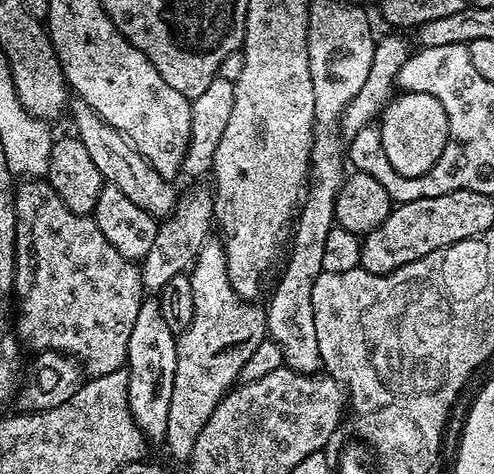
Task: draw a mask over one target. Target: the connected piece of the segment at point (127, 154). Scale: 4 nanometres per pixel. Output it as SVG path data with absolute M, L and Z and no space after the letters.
M78 97L73 98L70 103L70 115L71 111L72 123L76 126L75 138L80 139L82 145L86 145L86 153L90 153L94 169L98 169L105 184L118 188L125 197L134 201L134 205L138 205L138 209L146 209L146 213L150 213L157 221L167 219L168 214L176 208L178 198L177 188L172 188L173 180L162 177L158 169L154 169L154 165L146 162L142 153L134 149L128 136L118 133L118 129L102 121L102 117L98 117L98 113L94 113L94 109L86 105L86 101Z

